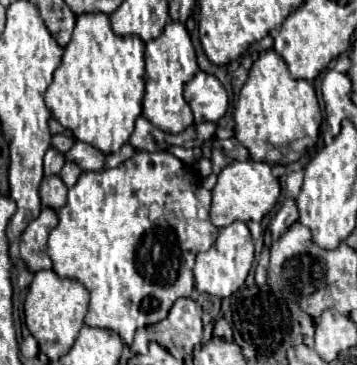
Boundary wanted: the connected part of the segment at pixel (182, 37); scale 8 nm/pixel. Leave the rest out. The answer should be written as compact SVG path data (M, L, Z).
M170 21L164 27L160 37L150 39L146 43L144 59L146 59L146 91L144 91L142 113L152 125L162 129L164 133L176 135L194 123L192 111L182 97L182 87L198 71L196 53L194 53L194 47L192 47L192 41L190 41L190 35L184 23Z

